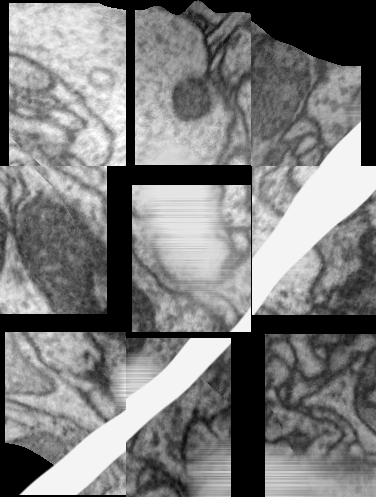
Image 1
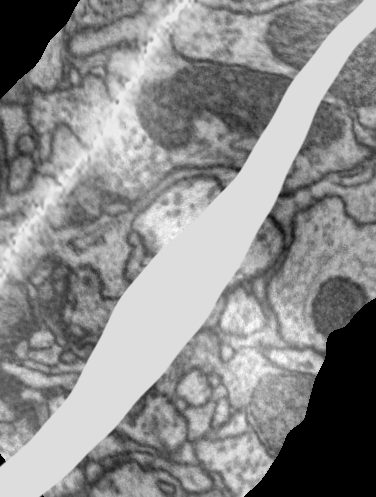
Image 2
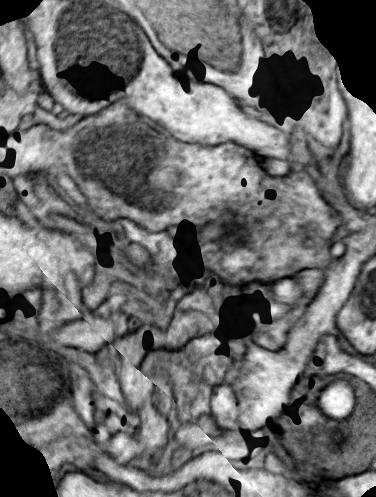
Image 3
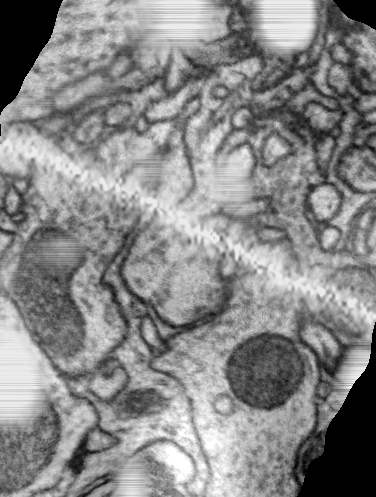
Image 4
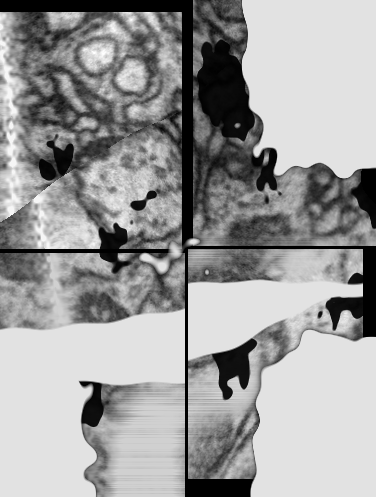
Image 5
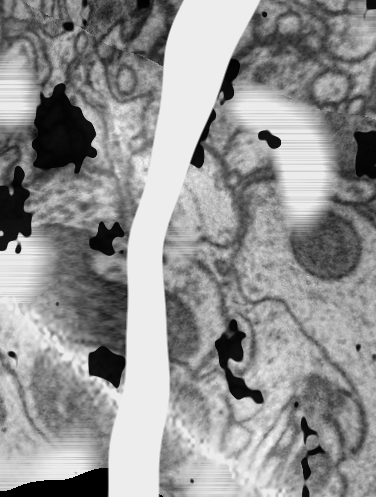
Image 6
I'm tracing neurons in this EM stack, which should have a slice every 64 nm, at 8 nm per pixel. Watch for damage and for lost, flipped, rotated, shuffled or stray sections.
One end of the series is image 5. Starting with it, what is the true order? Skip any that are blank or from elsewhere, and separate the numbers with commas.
5, 4, 6, 2, 1, 3

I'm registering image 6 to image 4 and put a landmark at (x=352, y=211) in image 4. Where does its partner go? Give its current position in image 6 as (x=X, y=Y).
(x=369, y=76)

